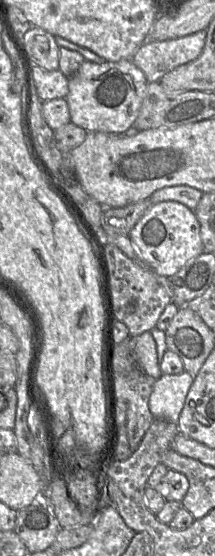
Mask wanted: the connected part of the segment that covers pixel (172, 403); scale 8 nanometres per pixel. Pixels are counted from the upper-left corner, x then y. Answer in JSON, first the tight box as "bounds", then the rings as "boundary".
{"bounds":[149,371,193,424],"boundary":[[[186,371],[179,375],[161,375],[155,381],[149,399],[149,409],[154,419],[177,424],[193,380]]]}

